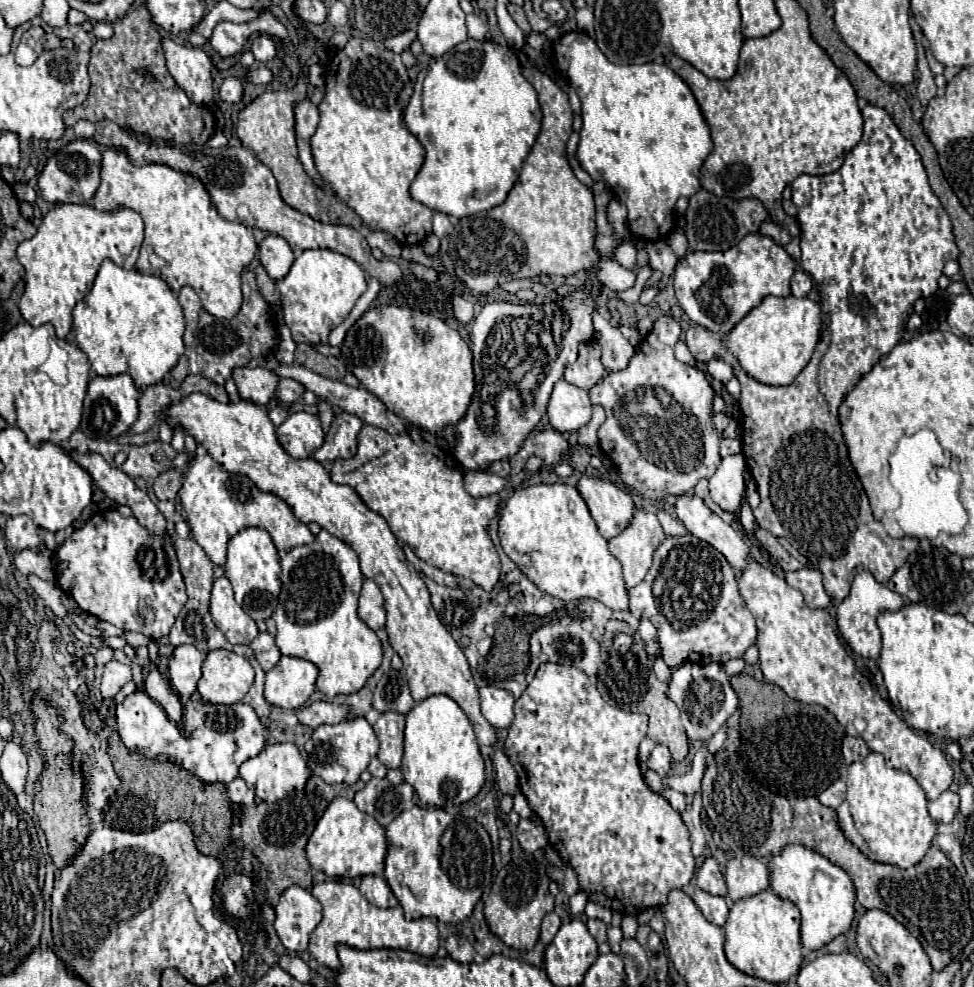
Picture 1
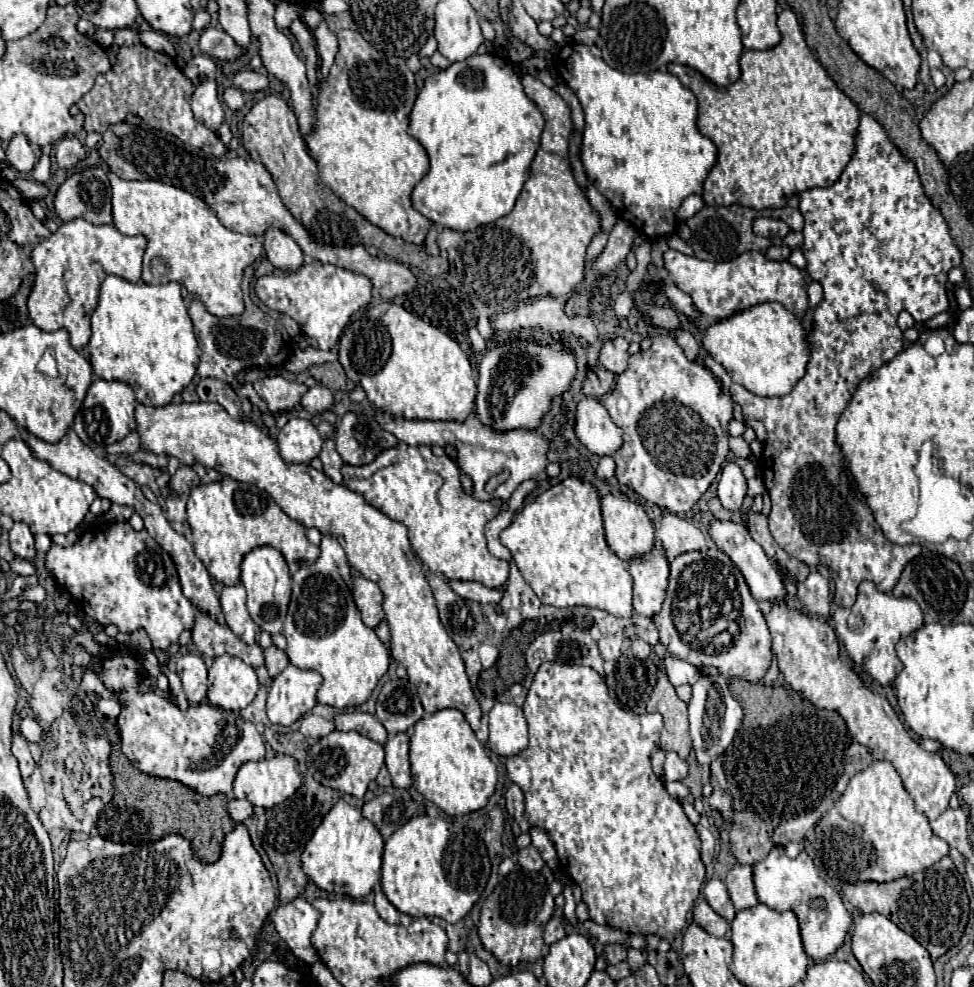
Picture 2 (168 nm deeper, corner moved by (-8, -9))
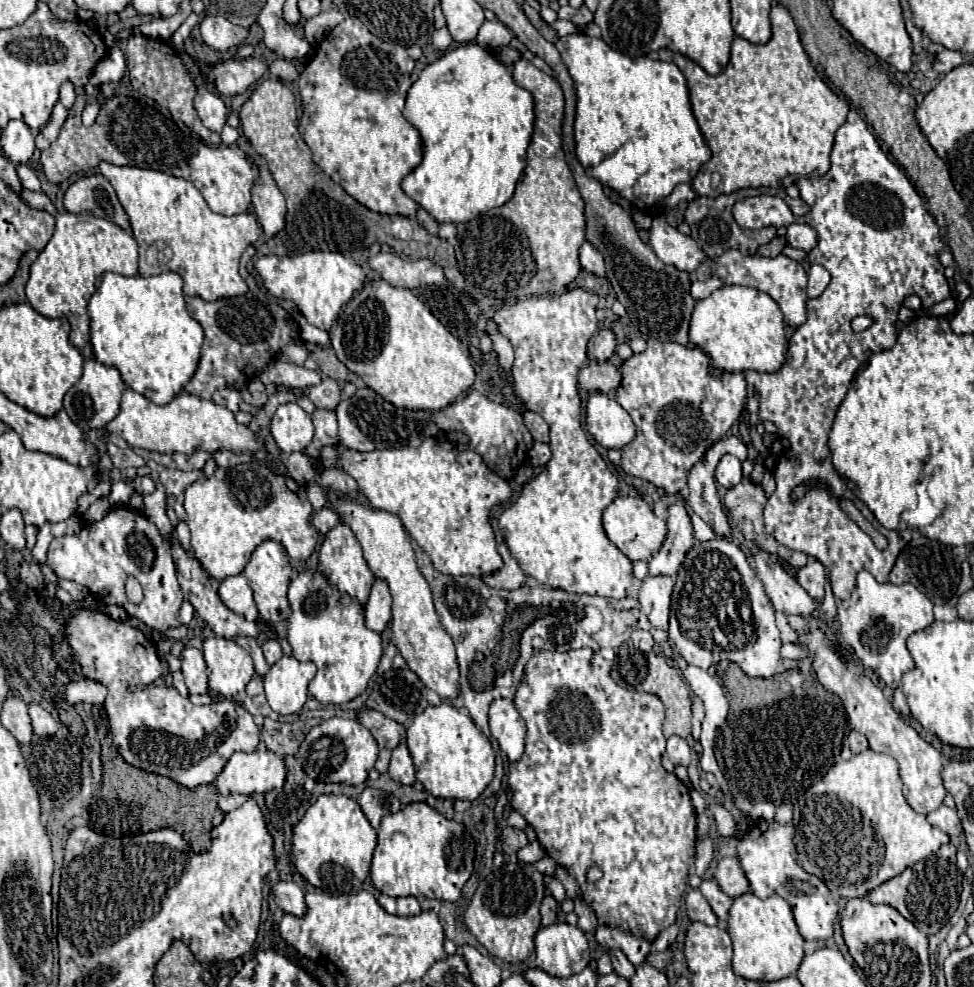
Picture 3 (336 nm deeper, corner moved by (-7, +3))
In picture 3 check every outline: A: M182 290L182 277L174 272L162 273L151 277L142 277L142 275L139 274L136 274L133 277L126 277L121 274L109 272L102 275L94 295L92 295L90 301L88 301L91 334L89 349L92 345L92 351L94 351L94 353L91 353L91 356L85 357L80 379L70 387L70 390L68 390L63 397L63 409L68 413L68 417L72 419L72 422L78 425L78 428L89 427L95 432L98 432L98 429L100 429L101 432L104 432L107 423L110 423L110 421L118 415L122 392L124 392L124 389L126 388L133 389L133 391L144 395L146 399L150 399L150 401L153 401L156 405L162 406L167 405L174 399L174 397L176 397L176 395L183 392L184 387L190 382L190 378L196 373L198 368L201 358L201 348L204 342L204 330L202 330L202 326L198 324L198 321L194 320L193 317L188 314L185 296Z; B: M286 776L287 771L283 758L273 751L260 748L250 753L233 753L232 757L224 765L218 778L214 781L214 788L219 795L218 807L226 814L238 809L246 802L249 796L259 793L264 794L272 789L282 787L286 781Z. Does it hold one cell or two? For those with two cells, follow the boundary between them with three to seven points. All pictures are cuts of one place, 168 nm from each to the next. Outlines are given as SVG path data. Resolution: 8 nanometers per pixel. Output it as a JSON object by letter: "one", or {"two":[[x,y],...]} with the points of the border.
{"A":{"two":[[91,356],[104,364],[113,366],[126,387]]},"B":{"two":[[219,796],[239,793],[247,797]]}}

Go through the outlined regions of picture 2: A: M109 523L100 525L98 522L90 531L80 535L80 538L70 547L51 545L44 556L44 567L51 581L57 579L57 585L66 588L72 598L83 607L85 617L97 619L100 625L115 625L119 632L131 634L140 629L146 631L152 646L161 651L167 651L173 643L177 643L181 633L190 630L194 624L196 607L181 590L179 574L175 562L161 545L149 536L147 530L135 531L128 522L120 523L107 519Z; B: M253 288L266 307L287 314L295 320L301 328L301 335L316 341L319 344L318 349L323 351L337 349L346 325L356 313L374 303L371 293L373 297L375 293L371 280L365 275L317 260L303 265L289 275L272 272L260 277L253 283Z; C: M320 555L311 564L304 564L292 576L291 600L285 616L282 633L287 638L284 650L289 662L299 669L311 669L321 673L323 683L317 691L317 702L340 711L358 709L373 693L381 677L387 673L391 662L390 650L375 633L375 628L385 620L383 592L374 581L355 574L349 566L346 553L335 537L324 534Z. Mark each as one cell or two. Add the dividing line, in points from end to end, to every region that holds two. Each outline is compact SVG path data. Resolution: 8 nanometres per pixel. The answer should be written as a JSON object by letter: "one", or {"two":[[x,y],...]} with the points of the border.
{"A":"one","B":"one","C":{"two":[[355,574],[353,576],[352,597],[360,613],[361,620],[373,629]]}}

